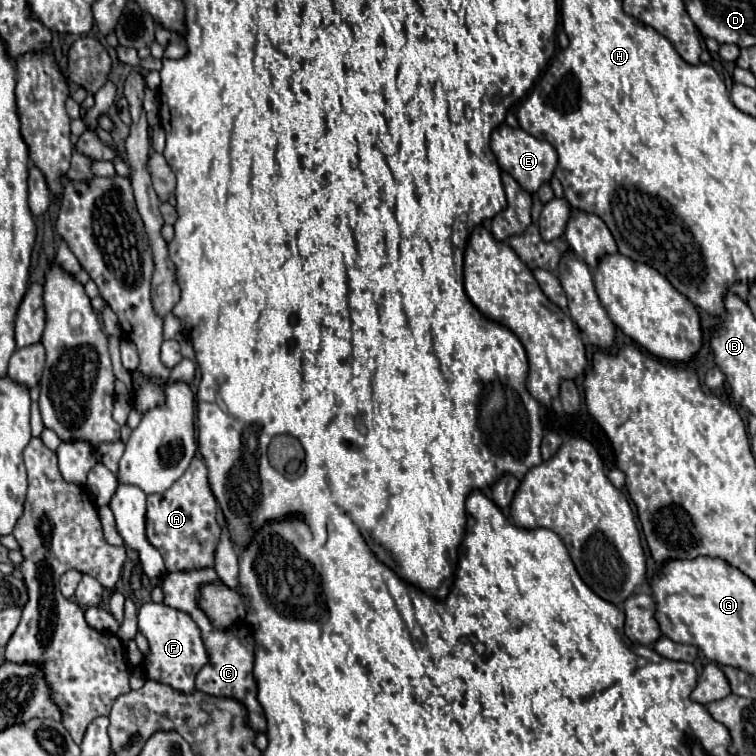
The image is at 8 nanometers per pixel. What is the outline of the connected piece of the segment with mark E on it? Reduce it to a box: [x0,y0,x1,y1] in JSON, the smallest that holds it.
[490,123,556,193]

